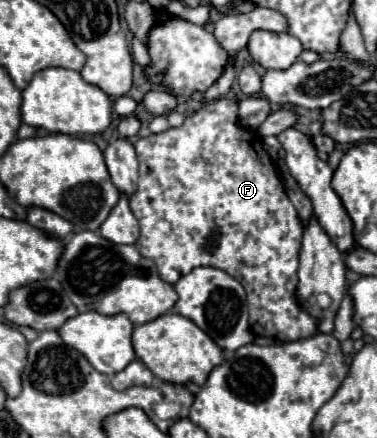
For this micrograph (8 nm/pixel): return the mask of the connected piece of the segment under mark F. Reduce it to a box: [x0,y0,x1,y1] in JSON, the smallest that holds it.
[129,98,317,342]

